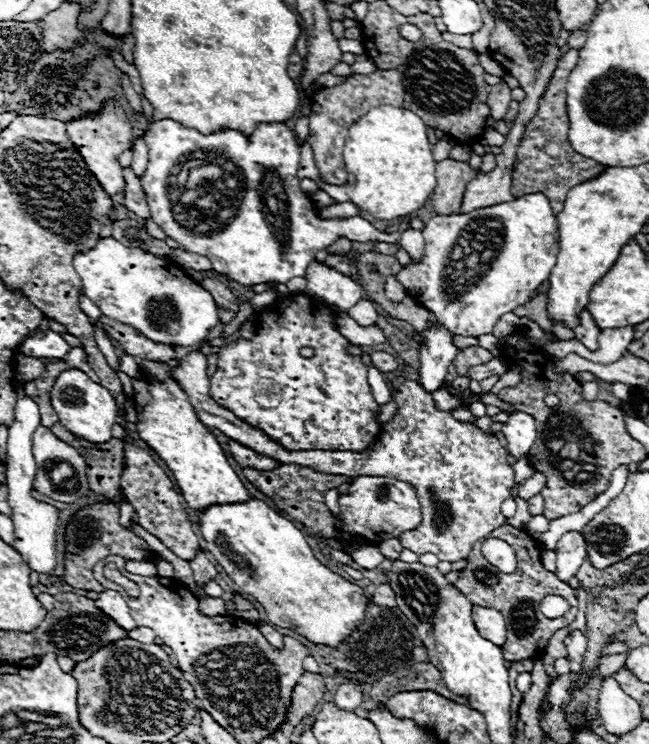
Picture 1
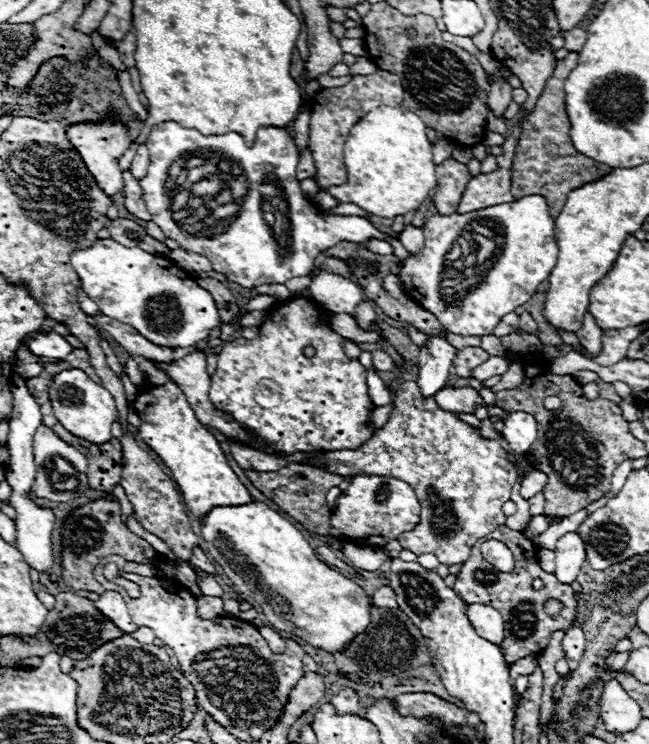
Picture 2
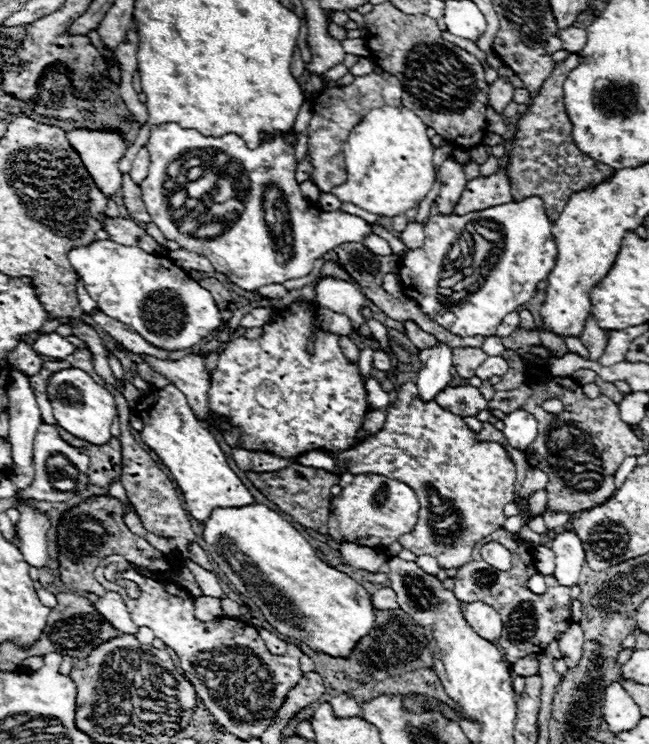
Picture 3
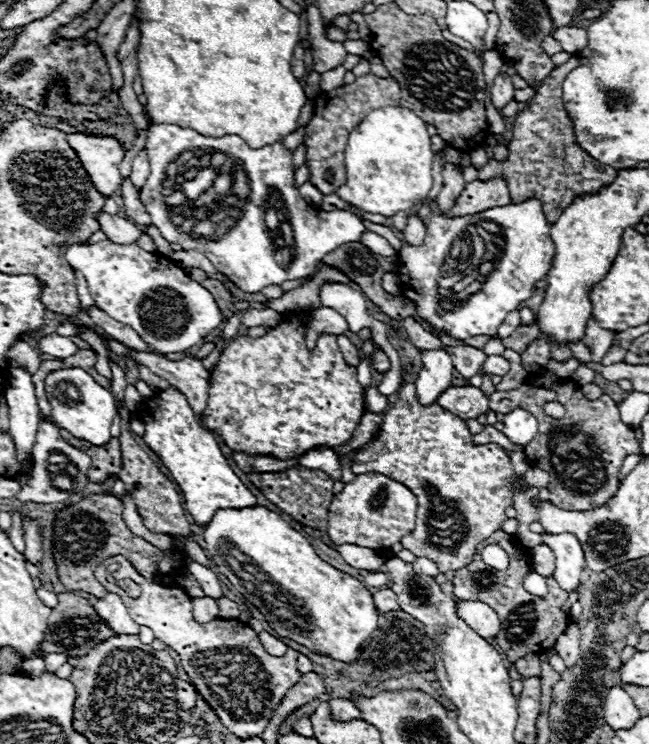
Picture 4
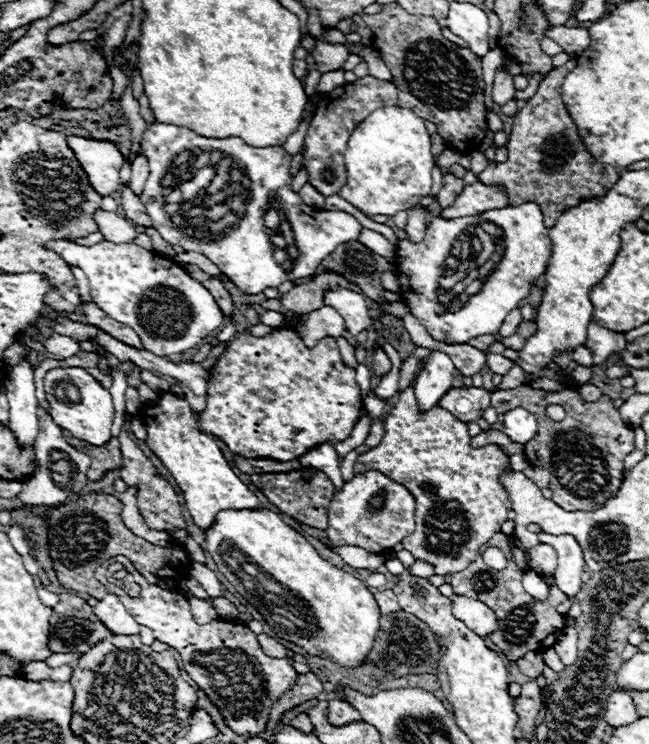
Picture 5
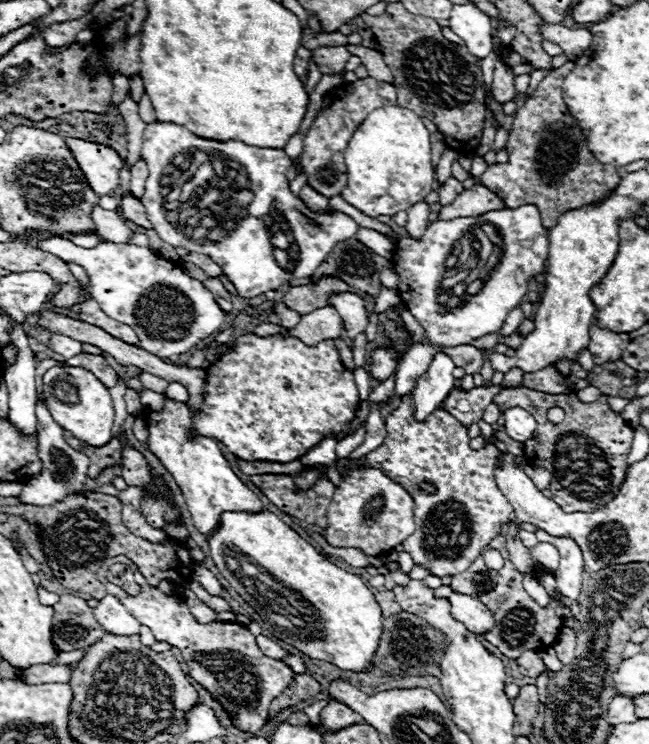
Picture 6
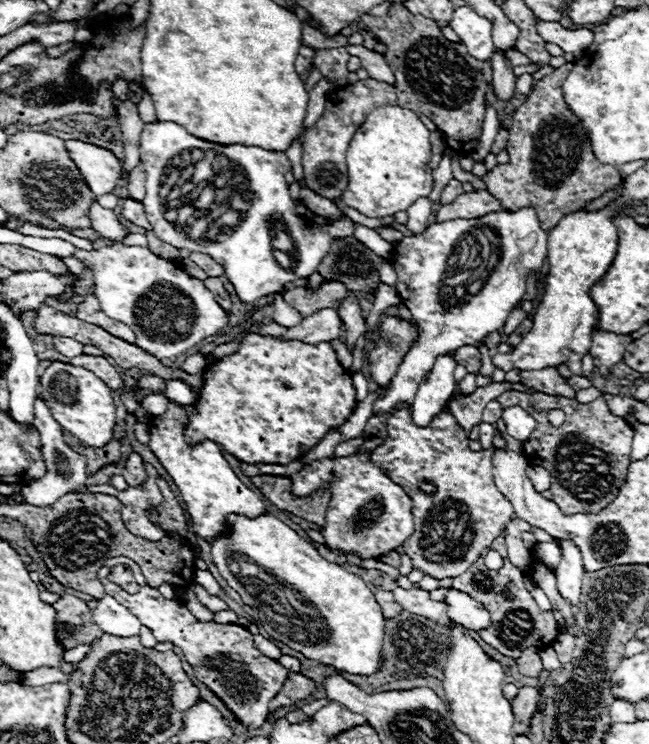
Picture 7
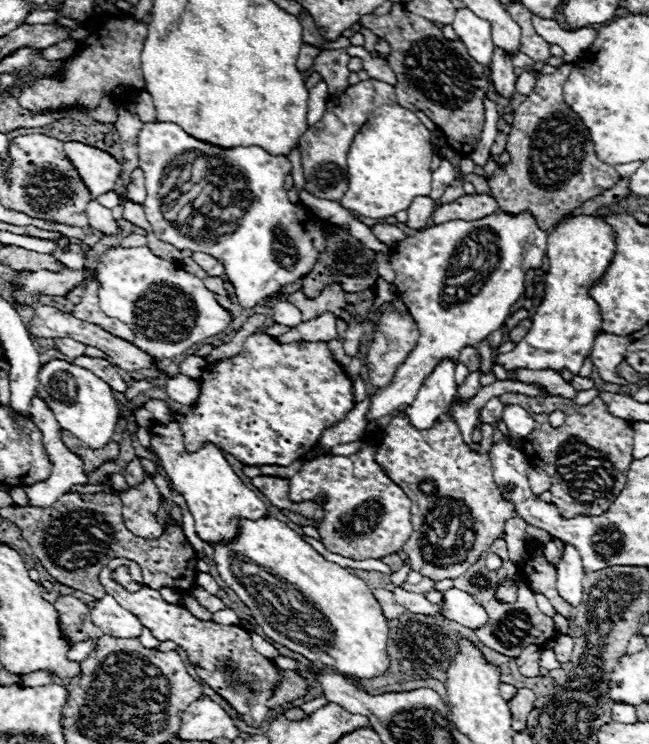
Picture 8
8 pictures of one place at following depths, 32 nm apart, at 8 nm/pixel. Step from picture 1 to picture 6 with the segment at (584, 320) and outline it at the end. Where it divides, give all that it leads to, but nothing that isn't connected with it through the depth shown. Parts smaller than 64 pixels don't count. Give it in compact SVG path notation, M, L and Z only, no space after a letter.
M594 324L592 332L590 332L588 350L594 356L594 364L604 366L604 364L620 360L622 352L626 350L628 344L630 344L628 336L620 336L616 332L606 332Z

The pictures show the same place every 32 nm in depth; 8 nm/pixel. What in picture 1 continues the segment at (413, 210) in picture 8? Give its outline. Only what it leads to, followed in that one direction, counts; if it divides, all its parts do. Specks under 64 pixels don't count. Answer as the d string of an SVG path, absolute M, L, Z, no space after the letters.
M404 230L402 236L400 236L400 246L410 254L410 258L414 260L420 260L422 252L424 252L424 236L420 230Z

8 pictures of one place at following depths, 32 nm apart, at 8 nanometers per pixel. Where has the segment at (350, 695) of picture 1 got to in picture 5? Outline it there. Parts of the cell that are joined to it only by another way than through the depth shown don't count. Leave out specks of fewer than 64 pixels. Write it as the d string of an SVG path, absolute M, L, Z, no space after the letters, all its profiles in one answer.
M330 700L326 714L328 714L326 718L328 718L328 722L332 726L344 726L344 724L362 720L360 714L348 702L344 702L344 700Z

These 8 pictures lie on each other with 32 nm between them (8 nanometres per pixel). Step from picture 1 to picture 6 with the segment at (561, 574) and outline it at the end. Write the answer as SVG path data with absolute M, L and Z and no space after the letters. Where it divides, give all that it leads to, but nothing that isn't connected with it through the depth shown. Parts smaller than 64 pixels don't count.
M536 530L536 538L540 542L550 542L558 548L560 552L560 564L554 572L556 576L556 588L560 590L560 594L576 604L578 596L580 596L580 586L582 586L582 574L584 574L584 562L582 562L582 552L578 548L578 544L570 538L554 538L550 534L546 534L544 530Z

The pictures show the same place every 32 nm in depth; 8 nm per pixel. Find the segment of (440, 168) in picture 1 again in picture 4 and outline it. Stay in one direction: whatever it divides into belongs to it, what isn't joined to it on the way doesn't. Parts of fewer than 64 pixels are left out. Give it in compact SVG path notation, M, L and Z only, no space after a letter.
M448 164L442 168L442 176L444 176L444 186L436 198L436 204L440 206L442 212L446 212L448 208L452 208L452 204L456 202L456 198L460 196L460 192L464 190L466 182L462 178L462 174L454 168L454 164Z

